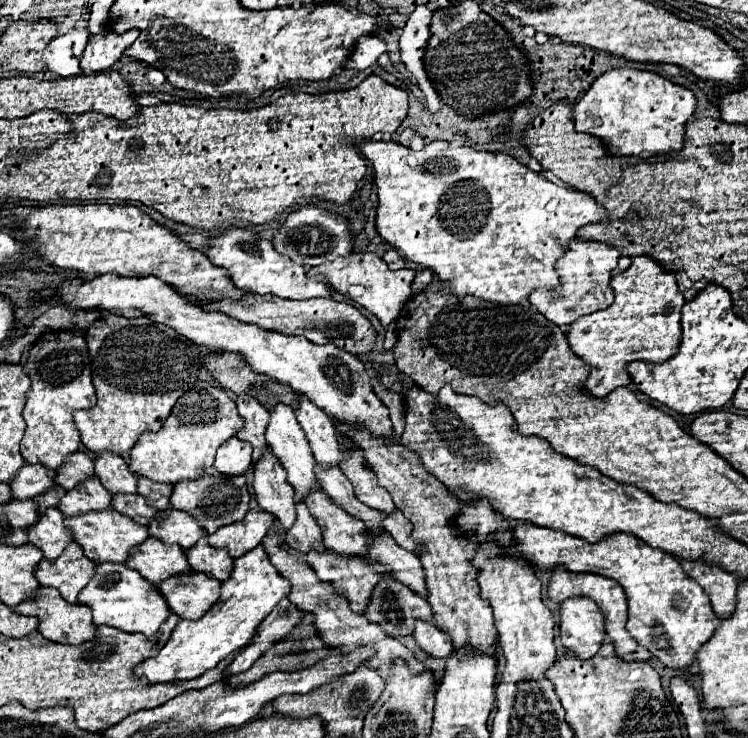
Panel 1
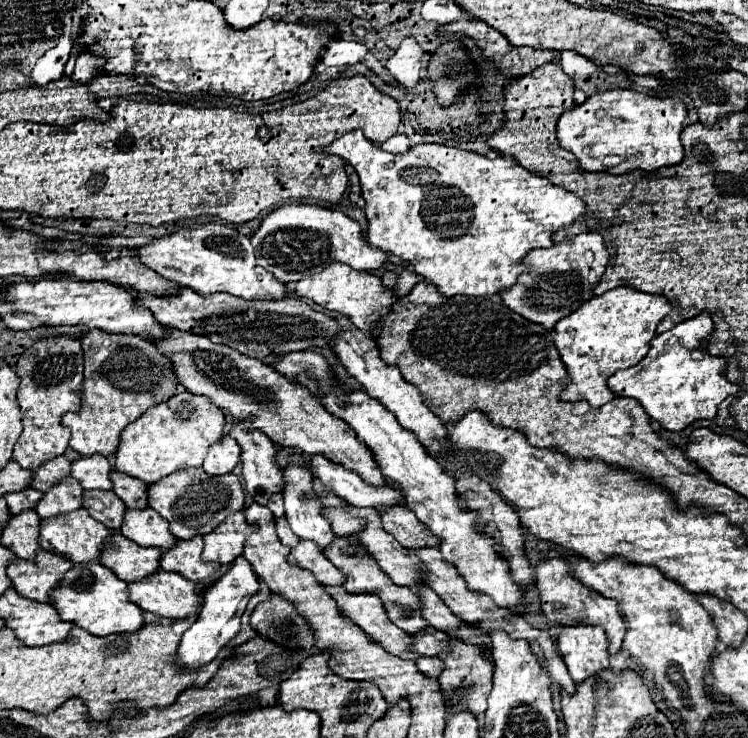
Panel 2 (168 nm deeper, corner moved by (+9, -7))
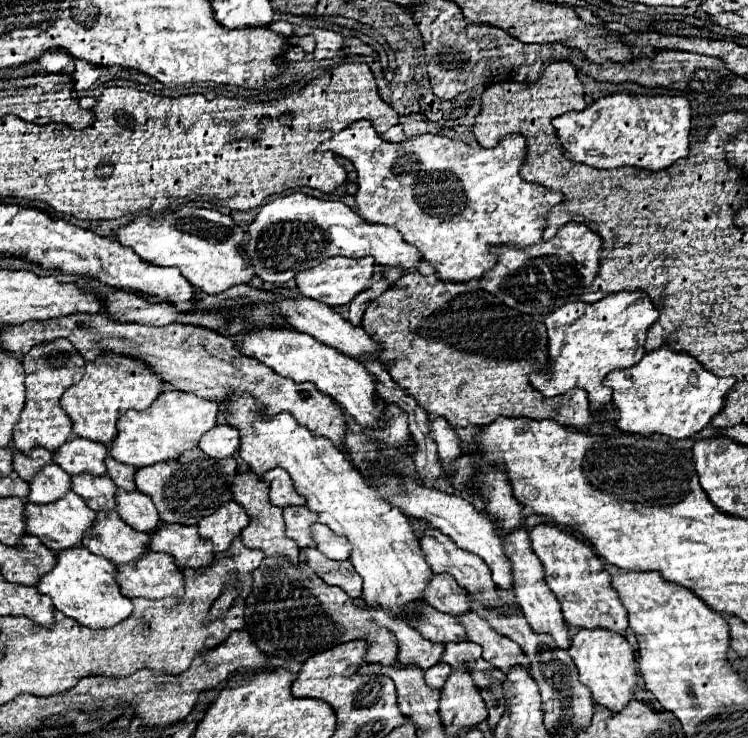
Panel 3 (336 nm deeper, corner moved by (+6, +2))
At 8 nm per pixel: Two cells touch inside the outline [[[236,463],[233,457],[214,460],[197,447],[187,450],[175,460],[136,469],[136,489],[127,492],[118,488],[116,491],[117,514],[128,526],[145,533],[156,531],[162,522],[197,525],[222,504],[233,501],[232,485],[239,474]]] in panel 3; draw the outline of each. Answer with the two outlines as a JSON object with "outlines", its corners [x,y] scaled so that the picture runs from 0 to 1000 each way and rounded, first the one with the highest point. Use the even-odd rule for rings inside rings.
{"outlines":[[[[263,606],[250,610],[234,623],[182,636],[179,653],[186,667],[203,676],[217,707],[263,711],[273,701],[289,694],[297,683],[311,679],[310,657],[320,642],[316,627],[311,619],[286,623]]],[[[180,663],[175,667],[155,665],[156,696],[171,713],[186,721],[203,722],[214,714],[213,694],[198,671]]]]}

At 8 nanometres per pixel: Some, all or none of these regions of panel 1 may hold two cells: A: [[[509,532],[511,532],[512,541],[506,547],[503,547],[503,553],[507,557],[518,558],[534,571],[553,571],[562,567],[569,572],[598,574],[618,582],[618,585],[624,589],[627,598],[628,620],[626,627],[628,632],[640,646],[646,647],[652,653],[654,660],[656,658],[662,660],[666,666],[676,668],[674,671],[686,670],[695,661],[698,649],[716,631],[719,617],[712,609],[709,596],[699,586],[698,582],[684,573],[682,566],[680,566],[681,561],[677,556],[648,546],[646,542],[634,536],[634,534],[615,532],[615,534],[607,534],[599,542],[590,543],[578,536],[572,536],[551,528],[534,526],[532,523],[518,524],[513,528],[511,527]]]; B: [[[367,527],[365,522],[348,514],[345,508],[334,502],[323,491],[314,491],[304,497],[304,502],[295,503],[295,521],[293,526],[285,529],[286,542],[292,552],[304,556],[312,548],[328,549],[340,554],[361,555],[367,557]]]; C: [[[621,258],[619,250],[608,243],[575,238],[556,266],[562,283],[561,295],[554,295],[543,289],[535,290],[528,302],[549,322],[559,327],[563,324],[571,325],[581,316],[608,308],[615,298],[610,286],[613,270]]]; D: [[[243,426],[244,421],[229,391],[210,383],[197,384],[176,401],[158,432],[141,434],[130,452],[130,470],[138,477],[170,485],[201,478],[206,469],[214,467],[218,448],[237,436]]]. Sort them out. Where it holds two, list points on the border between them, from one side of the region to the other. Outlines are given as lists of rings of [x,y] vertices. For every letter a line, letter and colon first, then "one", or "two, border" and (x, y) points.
A: one
B: two, border (305, 502), (321, 533), (322, 544), (325, 548)
C: one
D: one

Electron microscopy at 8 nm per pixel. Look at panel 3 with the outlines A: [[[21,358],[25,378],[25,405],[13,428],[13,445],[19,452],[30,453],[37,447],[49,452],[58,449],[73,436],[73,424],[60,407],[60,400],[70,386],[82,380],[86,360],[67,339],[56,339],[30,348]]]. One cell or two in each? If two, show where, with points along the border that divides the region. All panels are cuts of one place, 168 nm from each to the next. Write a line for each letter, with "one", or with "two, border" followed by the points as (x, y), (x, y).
A: one

